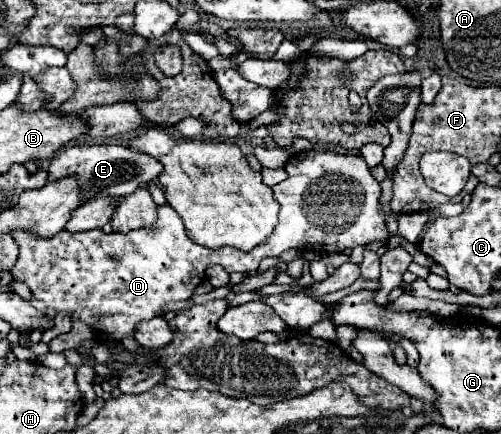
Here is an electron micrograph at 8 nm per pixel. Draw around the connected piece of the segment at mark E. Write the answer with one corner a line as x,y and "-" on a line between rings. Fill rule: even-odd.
74,145
60,151
50,161
48,181
62,179
64,175
76,173
80,175
80,187
88,191
88,199
94,199
100,195
130,195
138,189
138,185
146,185
152,179
158,179
162,171
164,167
160,161
124,145
82,145
82,147

